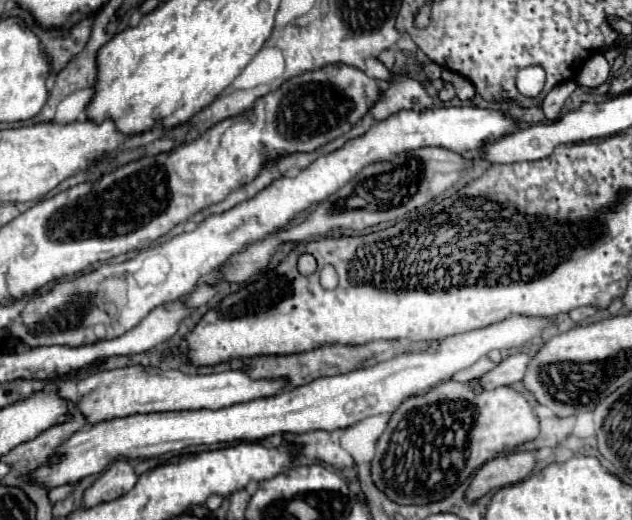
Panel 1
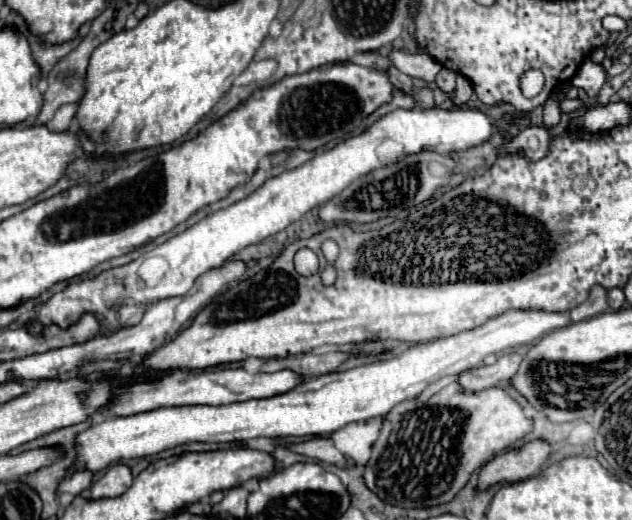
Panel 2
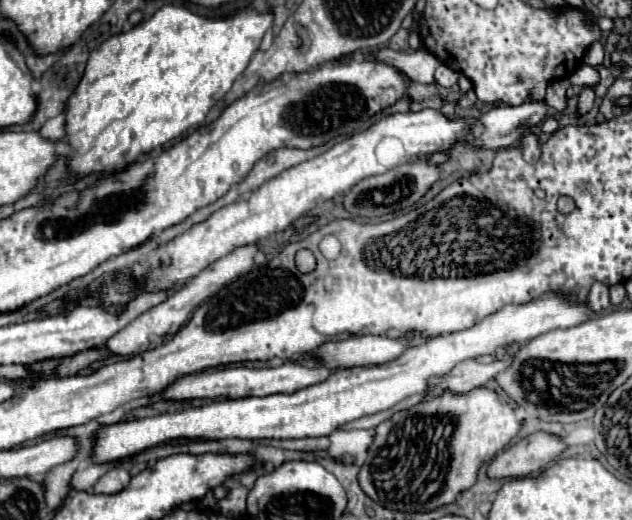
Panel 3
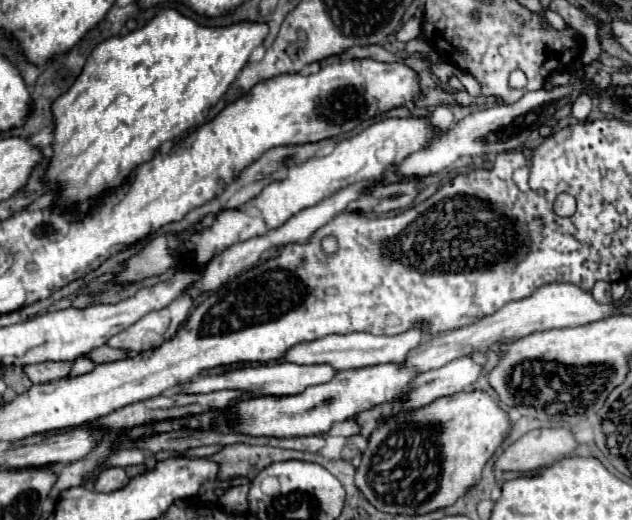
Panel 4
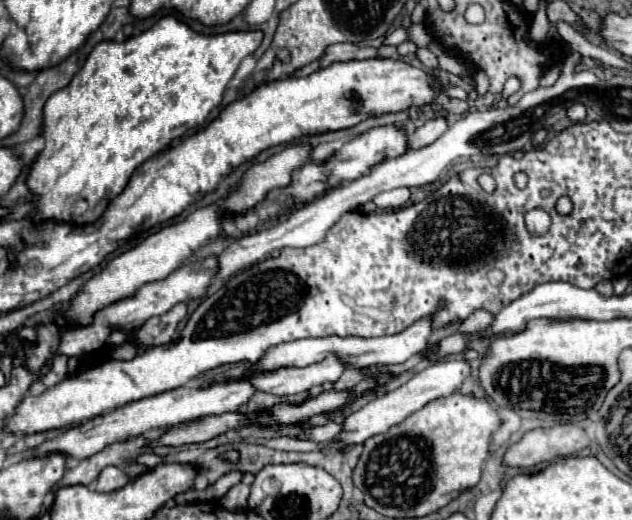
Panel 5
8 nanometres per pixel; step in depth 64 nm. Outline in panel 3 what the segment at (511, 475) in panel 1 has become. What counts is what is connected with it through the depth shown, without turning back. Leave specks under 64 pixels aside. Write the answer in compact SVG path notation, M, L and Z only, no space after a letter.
M536 432L520 440L518 444L510 446L508 450L500 452L490 462L486 474L490 480L526 478L530 474L538 474L564 448L566 444L562 442L562 438L548 432Z

